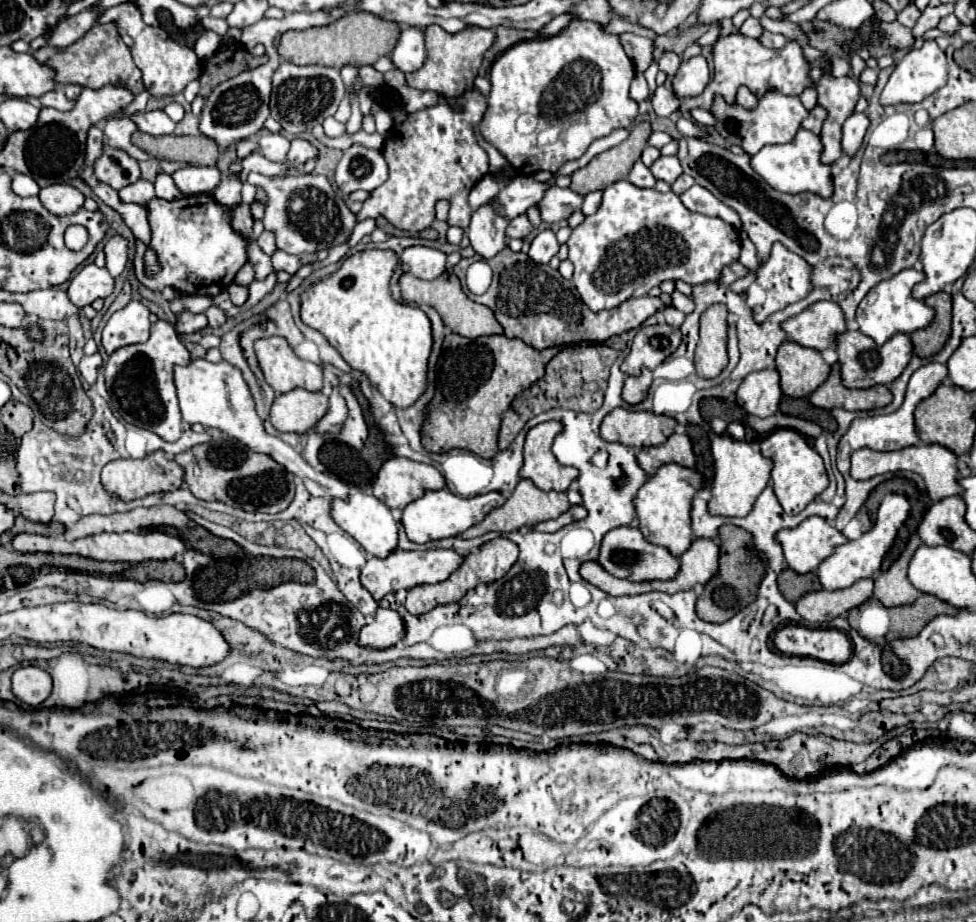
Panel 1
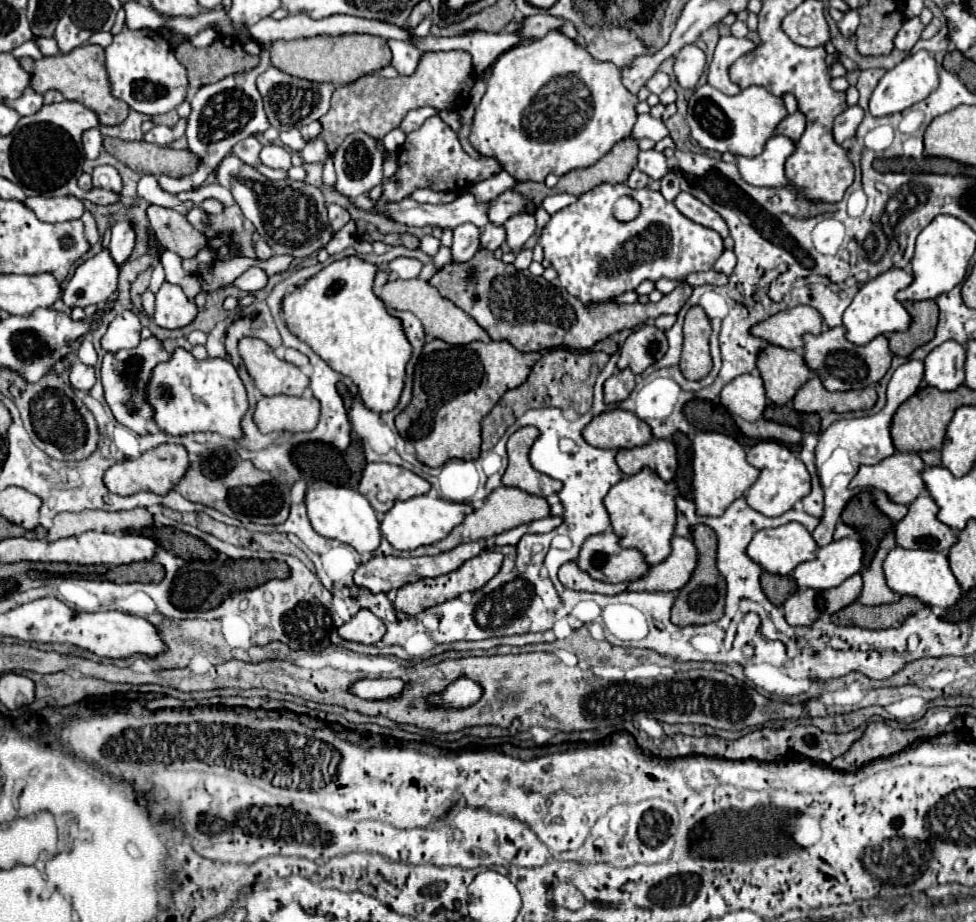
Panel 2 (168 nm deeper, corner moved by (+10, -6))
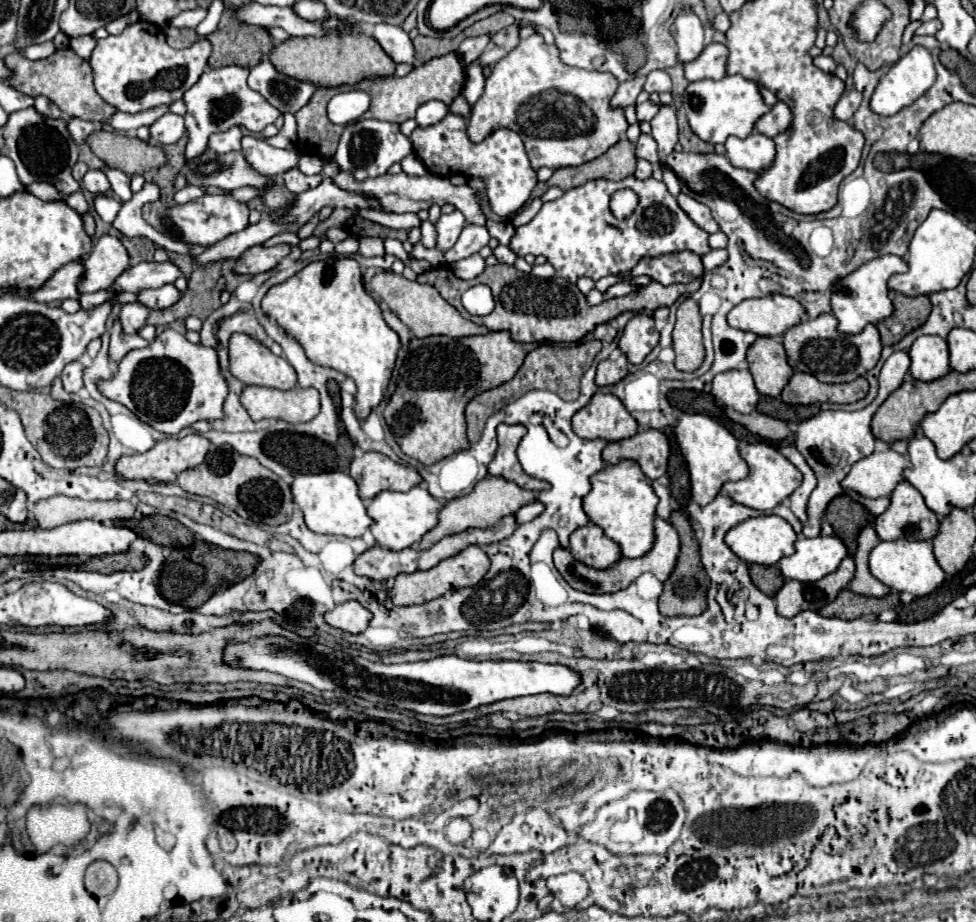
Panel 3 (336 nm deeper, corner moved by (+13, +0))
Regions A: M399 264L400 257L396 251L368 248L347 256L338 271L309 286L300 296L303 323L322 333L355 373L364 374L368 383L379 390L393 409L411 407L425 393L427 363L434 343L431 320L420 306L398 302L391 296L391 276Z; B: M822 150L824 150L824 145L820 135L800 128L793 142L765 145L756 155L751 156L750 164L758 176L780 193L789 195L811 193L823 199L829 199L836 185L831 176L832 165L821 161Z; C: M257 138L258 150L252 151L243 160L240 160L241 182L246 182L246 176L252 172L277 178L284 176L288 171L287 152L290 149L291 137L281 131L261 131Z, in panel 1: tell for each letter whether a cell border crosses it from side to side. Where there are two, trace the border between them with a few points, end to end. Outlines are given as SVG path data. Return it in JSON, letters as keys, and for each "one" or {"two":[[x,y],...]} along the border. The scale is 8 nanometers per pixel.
{"A":"one","B":"one","C":{"two":[[258,151],[274,162],[287,165]]}}

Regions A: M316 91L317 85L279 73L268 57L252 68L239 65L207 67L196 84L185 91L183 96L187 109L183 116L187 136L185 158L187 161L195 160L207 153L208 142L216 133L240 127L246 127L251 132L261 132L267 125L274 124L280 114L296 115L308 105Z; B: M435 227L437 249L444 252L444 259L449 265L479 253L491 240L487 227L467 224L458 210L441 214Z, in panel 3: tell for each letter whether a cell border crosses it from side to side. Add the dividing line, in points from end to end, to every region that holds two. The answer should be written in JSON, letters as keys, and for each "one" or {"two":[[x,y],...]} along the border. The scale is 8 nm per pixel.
{"A":{"two":[[250,68],[246,78],[247,84],[281,113]]},"B":{"two":[[466,223],[452,246],[443,251]]}}

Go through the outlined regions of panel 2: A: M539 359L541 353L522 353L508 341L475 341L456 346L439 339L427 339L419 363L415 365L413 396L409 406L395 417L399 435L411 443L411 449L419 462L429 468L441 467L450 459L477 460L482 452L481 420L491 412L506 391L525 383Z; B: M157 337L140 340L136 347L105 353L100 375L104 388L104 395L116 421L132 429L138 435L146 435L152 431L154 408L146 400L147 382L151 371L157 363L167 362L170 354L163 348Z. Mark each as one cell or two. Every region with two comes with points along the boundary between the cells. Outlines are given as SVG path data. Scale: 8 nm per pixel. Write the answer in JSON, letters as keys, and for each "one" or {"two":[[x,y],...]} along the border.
{"A":"one","B":"one"}

